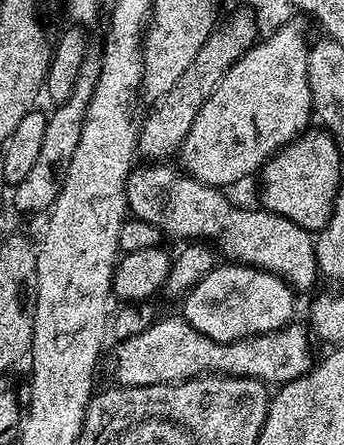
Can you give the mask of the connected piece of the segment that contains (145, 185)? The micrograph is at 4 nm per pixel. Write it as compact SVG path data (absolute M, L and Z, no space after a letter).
M150 161L145 165L146 167L141 167L141 165L135 166L131 170L130 175L126 179L126 206L128 208L129 214L135 219L143 219L148 221L148 225L156 225L156 229L160 229L163 236L170 237L170 235L175 235L176 238L182 239L181 241L215 241L218 239L217 246L220 248L222 246L222 251L230 259L235 259L238 263L247 263L250 267L259 267L259 272L269 273L271 276L277 277L290 284L291 288L295 292L301 293L301 291L306 291L314 282L319 282L320 272L318 270L318 258L314 252L316 246L316 239L311 232L307 231L305 227L296 225L288 217L283 215L277 215L271 211L265 209L257 209L258 211L249 211L246 207L237 207L232 200L226 196L227 192L225 190L219 189L217 187L209 187L207 183L202 183L199 179L194 179L191 175L183 173L177 166L169 167L170 163L166 161Z

